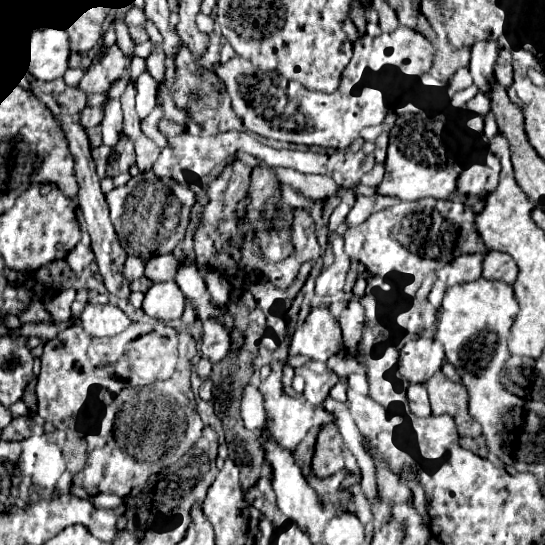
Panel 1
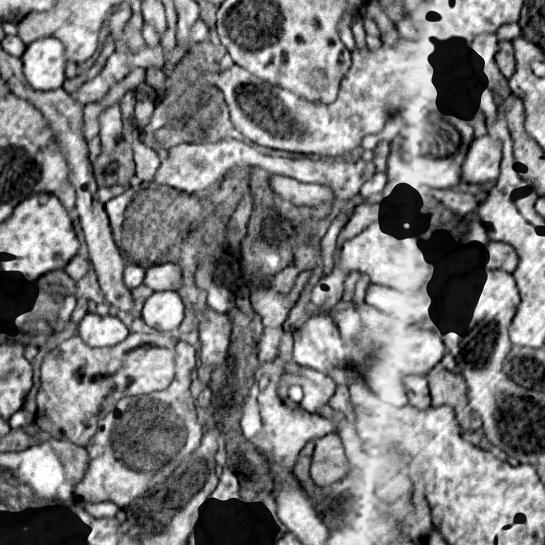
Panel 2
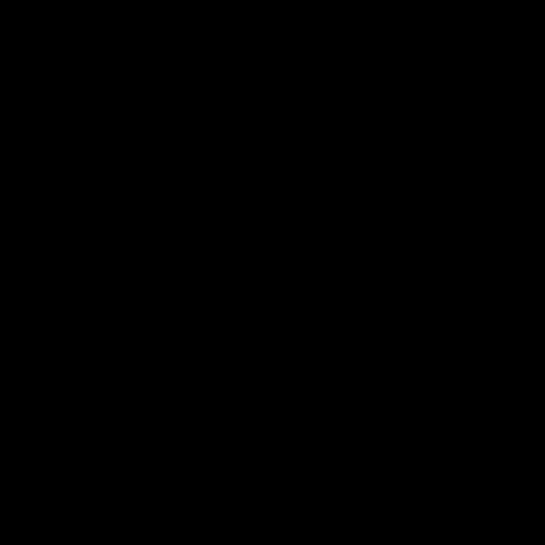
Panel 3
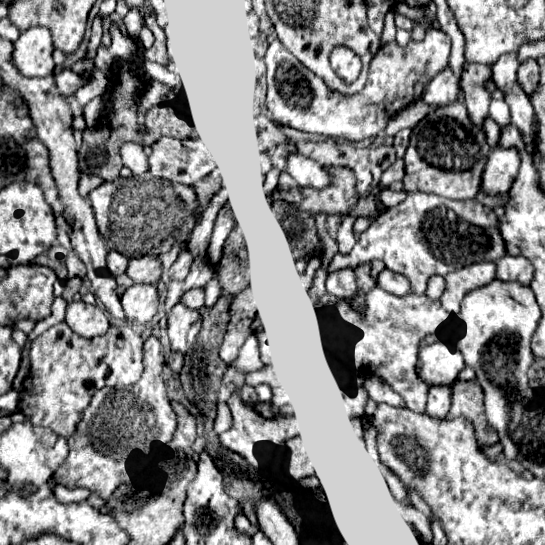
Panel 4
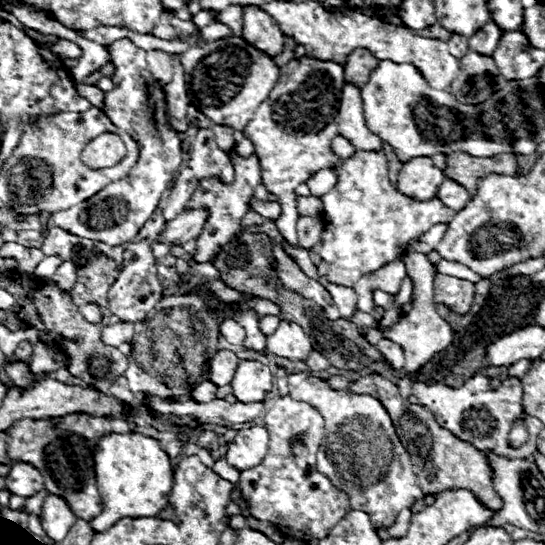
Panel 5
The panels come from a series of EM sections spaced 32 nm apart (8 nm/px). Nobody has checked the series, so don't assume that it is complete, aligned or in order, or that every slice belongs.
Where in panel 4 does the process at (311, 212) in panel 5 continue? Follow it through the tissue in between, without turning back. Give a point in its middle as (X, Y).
(366, 282)

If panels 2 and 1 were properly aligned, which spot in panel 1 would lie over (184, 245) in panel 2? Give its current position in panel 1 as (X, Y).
(185, 235)

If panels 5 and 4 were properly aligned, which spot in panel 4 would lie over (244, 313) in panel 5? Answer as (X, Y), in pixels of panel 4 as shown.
(200, 269)

